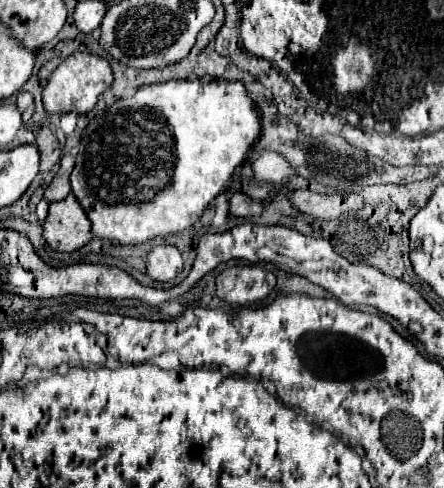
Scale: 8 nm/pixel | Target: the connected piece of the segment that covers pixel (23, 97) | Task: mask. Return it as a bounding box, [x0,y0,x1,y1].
[16,92,34,122]

